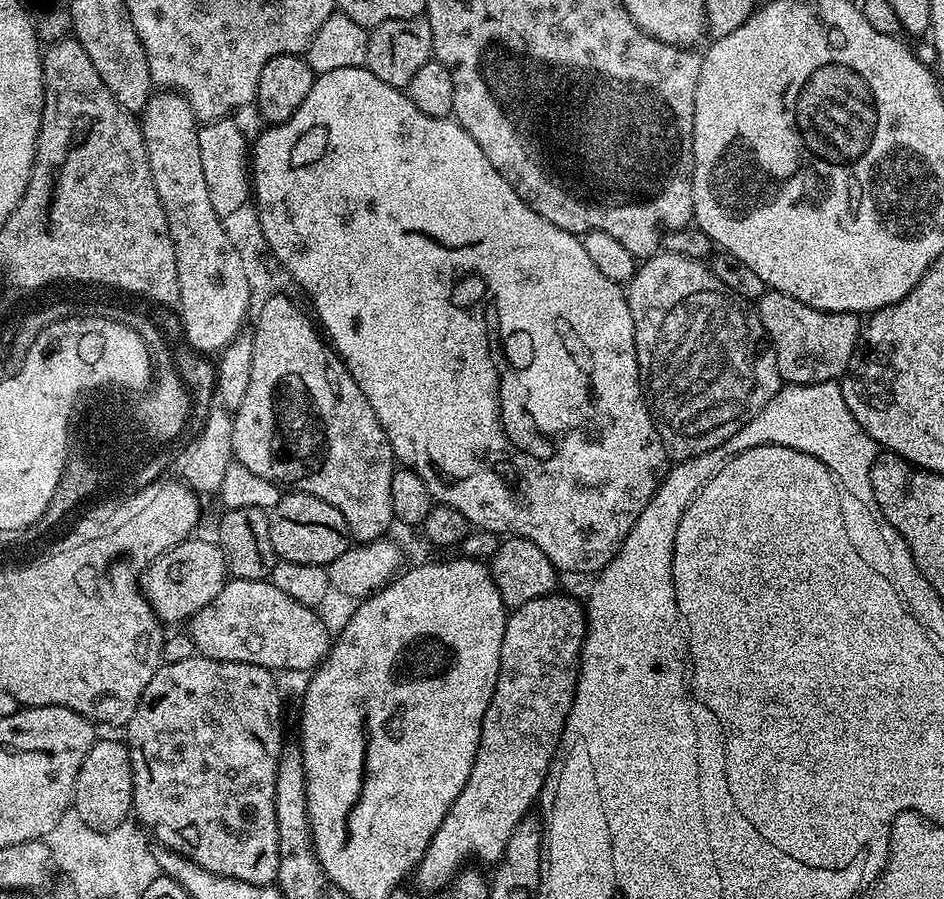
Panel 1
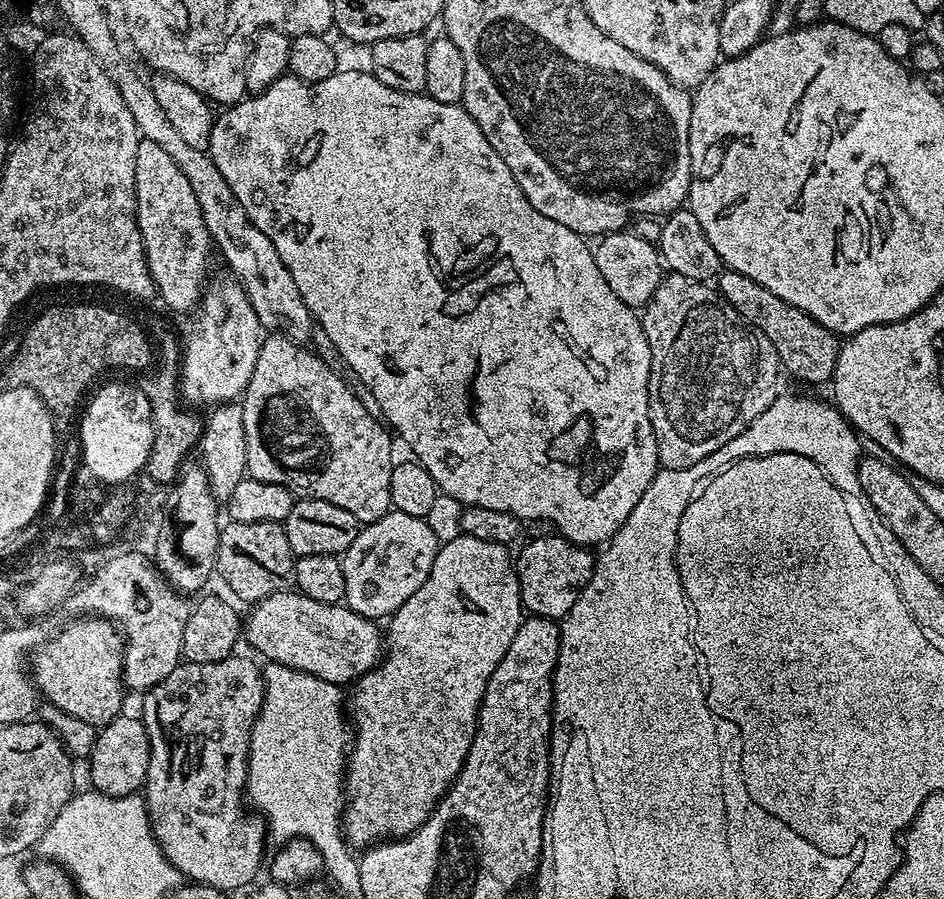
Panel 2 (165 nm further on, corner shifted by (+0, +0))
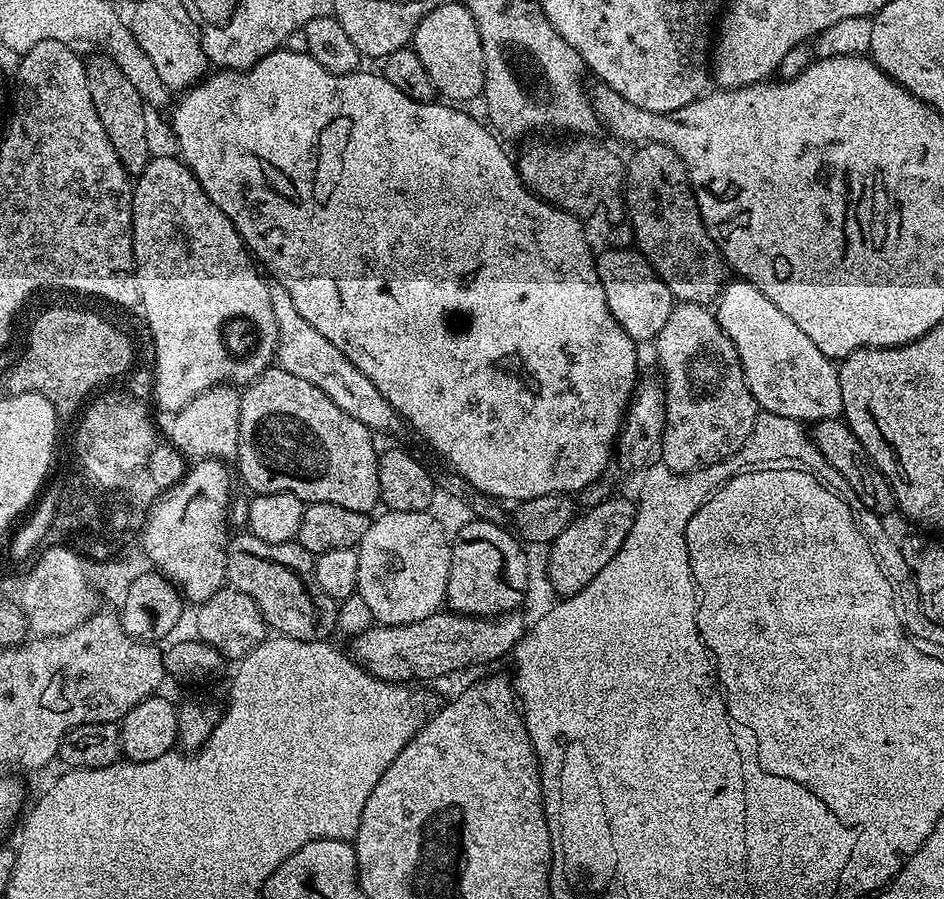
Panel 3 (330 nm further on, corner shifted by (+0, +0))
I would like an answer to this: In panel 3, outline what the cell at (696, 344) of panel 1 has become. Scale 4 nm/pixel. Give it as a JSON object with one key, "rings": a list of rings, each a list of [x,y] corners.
{"rings":[[[677,303],[666,318],[666,326],[662,326],[656,335],[654,347],[656,360],[664,371],[665,422],[658,447],[659,459],[675,472],[693,472],[696,468],[705,468],[707,464],[717,464],[727,456],[733,456],[746,438],[750,438],[758,407],[747,388],[735,347],[715,315],[703,304]]]}

